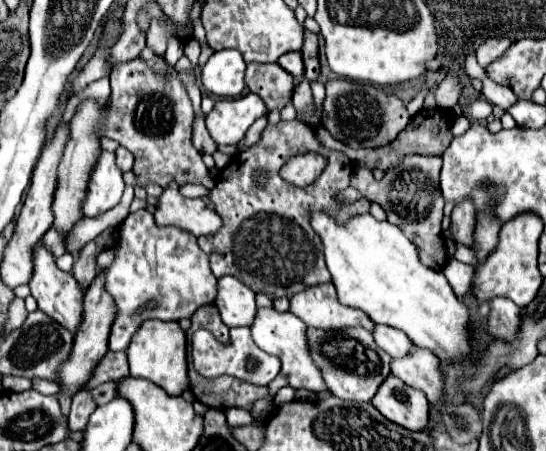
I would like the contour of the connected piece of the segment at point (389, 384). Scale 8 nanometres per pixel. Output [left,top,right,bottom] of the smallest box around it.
[372,375,428,431]

